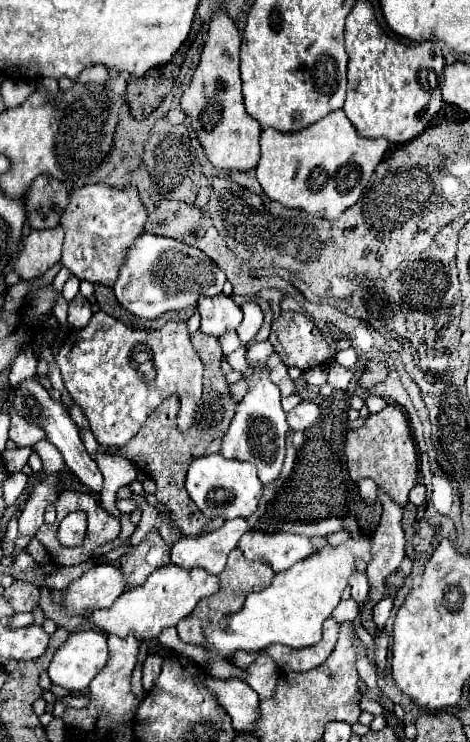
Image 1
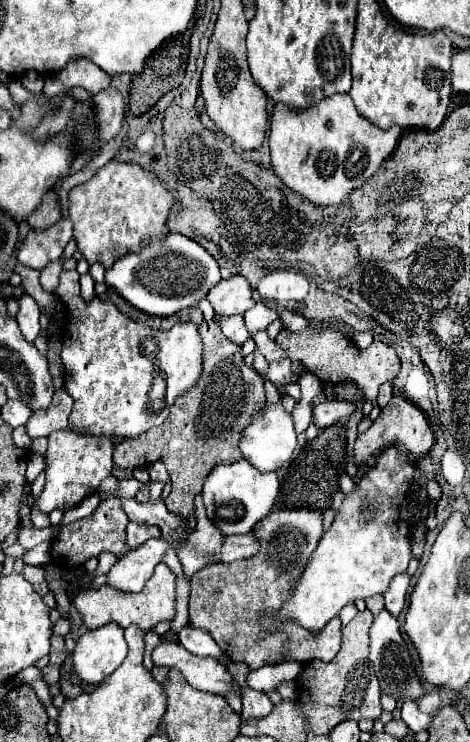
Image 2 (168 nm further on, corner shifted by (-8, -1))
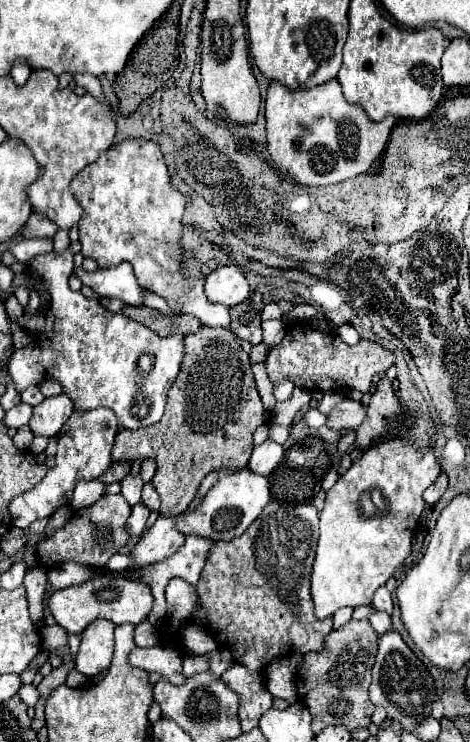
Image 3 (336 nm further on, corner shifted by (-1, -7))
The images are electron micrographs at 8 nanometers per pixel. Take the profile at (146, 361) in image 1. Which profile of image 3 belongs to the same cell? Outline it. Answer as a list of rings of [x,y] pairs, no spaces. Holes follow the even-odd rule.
[[[65,248],[61,254],[57,254],[57,252],[53,250],[53,252],[47,252],[45,256],[35,256],[35,258],[29,262],[29,266],[31,266],[33,270],[37,270],[37,272],[43,276],[43,280],[47,282],[47,286],[49,286],[49,294],[51,294],[51,308],[49,308],[49,312],[47,312],[47,326],[45,326],[45,330],[37,336],[35,346],[33,346],[33,348],[21,348],[21,350],[15,350],[13,356],[11,356],[9,362],[7,362],[7,372],[9,372],[9,376],[13,378],[13,384],[15,384],[17,392],[23,392],[27,386],[37,384],[37,374],[41,372],[43,378],[53,378],[53,380],[59,380],[59,382],[63,384],[63,392],[73,400],[73,404],[75,404],[77,410],[93,410],[93,408],[99,408],[99,406],[111,408],[111,410],[117,414],[119,424],[121,424],[123,428],[131,428],[131,430],[135,430],[135,428],[143,428],[143,426],[151,426],[151,424],[159,422],[161,416],[163,416],[163,408],[165,408],[167,392],[169,392],[171,384],[175,382],[177,372],[179,372],[179,366],[181,366],[181,360],[183,360],[183,336],[181,336],[181,334],[173,334],[173,336],[165,336],[165,338],[161,338],[161,336],[155,334],[151,328],[145,328],[145,324],[139,324],[139,322],[135,322],[135,320],[131,320],[131,318],[125,318],[121,312],[111,312],[111,310],[103,308],[103,306],[99,304],[99,300],[85,298],[81,292],[73,292],[73,290],[69,288],[69,284],[67,284],[67,278],[69,278],[71,272],[73,272],[73,254],[71,254],[69,248]]]

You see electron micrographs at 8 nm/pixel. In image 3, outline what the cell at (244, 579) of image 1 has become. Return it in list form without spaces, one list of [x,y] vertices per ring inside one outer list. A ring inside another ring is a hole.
[[[271,500],[261,516],[231,542],[215,542],[209,560],[201,572],[197,592],[201,606],[209,612],[207,632],[219,640],[221,648],[233,652],[235,662],[259,672],[267,668],[271,658],[319,652],[323,638],[331,632],[331,618],[317,620],[309,594],[311,568],[315,560],[315,544],[319,538],[319,516],[313,504],[281,504]]]

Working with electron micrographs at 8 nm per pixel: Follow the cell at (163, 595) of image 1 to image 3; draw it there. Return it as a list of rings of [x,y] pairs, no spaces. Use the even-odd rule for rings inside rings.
[[[113,574],[97,576],[79,586],[53,590],[51,596],[47,598],[49,612],[53,614],[57,624],[61,624],[69,634],[81,634],[95,618],[107,618],[113,624],[129,622],[137,626],[151,612],[151,604],[153,604],[153,596],[151,596],[149,586],[129,580],[129,578],[113,576]]]

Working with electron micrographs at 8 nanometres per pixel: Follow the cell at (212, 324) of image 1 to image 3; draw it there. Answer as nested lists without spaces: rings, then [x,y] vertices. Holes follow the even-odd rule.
[[[219,266],[207,276],[205,294],[211,302],[219,302],[231,308],[247,300],[249,284],[245,274],[237,266]]]

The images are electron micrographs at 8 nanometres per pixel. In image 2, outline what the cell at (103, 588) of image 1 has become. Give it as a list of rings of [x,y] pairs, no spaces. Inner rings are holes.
[[[148,540],[136,550],[126,552],[106,574],[106,586],[112,586],[120,592],[140,592],[150,580],[156,564],[162,560],[164,552],[170,548],[170,542]]]

